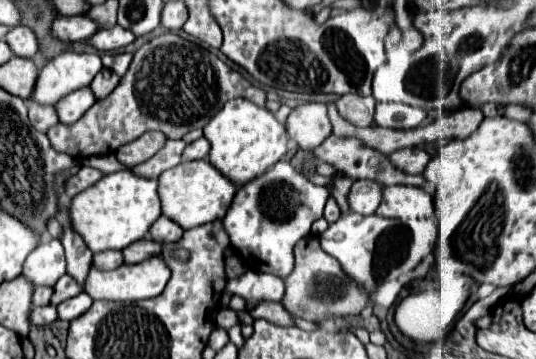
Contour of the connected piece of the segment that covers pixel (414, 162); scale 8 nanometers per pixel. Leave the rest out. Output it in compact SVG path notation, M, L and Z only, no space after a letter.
M403 148L403 150L393 152L389 158L399 170L407 174L423 174L433 156L425 152L423 148Z

